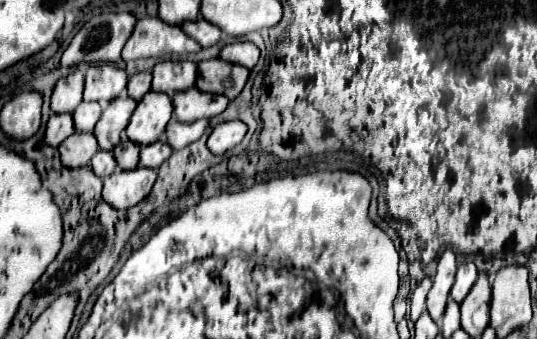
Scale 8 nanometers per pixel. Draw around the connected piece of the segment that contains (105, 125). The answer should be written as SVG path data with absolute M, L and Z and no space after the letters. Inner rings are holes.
M121 95L109 103L109 107L103 111L103 115L97 121L95 131L93 131L101 149L113 151L113 147L119 143L121 131L129 123L129 117L133 115L135 107L137 107L137 101L127 95Z

